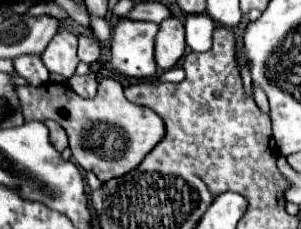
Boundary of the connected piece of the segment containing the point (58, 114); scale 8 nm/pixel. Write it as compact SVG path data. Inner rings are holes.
M100 79L98 95L84 99L68 85L42 85L42 87L16 87L22 113L26 121L54 119L68 135L70 149L76 163L84 171L92 171L102 183L112 177L122 177L140 165L140 161L164 139L164 121L148 107L130 103L124 97L122 85L116 79Z

